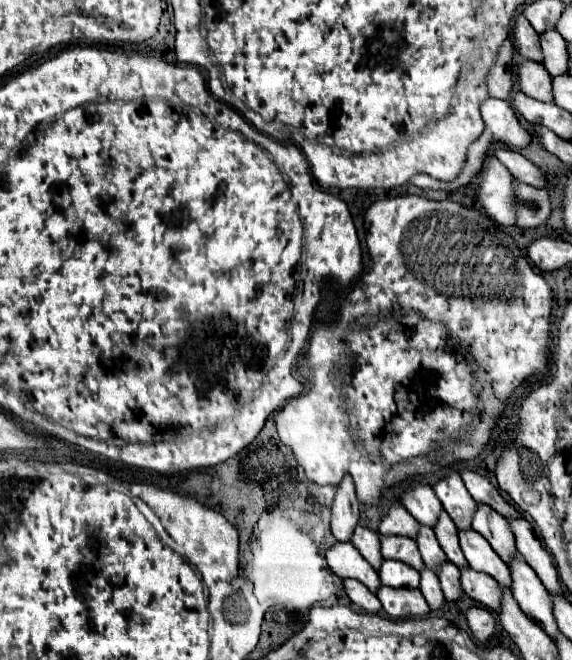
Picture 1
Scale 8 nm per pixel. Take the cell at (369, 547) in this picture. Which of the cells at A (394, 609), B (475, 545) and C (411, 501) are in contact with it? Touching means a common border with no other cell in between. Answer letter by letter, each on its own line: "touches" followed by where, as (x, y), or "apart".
A: apart
B: apart
C: apart

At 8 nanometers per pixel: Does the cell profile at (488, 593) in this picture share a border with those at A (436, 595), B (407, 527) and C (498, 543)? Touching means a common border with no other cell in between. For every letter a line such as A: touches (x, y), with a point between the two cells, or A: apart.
A: apart
B: apart
C: apart

